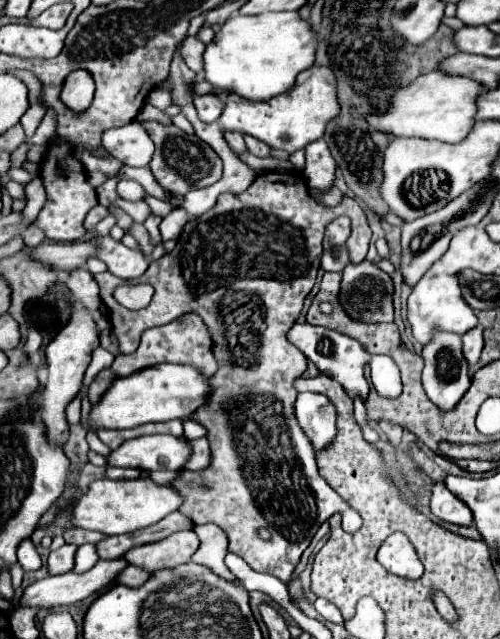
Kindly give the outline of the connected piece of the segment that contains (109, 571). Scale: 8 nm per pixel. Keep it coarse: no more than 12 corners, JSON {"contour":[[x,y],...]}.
{"contour":[[103,561],[83,575],[63,573],[29,585],[23,607],[77,603],[109,587],[129,563]]}

